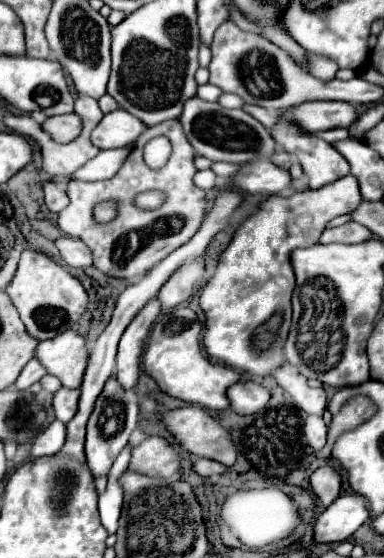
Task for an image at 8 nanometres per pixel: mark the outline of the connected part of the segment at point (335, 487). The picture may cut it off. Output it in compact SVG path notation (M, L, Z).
M324 465L312 473L310 485L320 505L328 507L340 495L340 471L336 471L332 465Z

